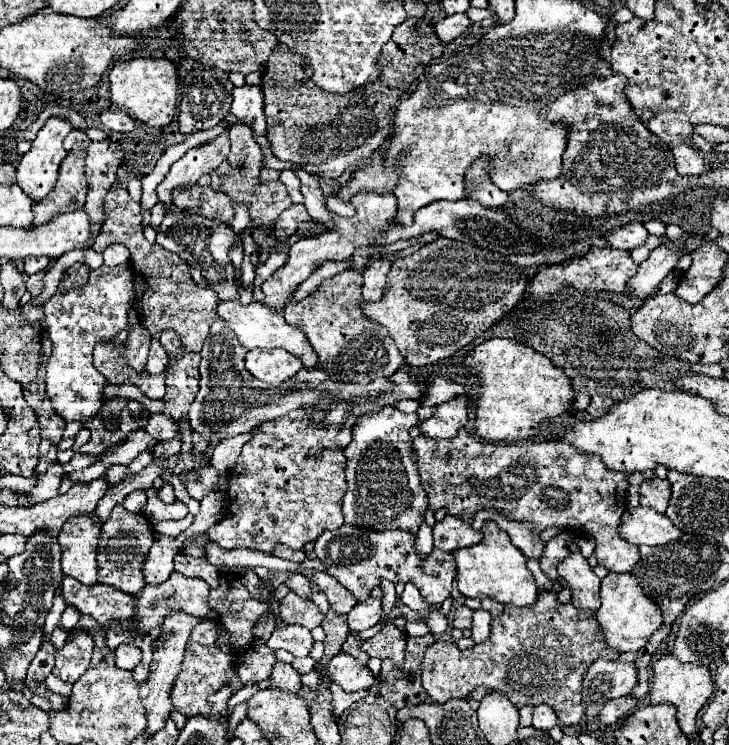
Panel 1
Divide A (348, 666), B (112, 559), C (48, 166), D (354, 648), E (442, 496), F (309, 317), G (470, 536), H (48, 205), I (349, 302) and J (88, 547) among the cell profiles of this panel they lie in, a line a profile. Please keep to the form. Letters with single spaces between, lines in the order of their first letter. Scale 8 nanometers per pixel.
A
B
C
D
E
F I
G
H
J

